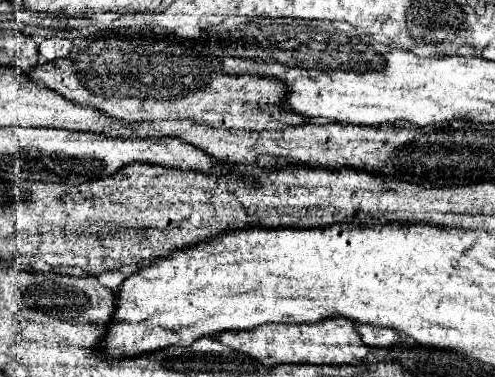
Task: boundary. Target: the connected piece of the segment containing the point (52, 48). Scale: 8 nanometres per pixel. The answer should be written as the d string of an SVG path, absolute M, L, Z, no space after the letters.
M59 36L45 38L45 40L39 44L39 54L45 56L45 60L63 58L63 56L69 54L69 50L71 50L71 40L59 38Z

